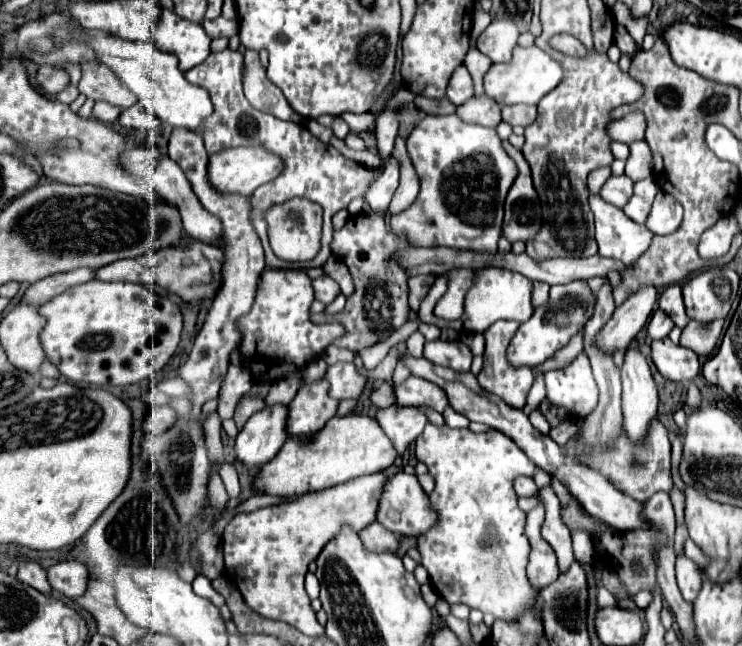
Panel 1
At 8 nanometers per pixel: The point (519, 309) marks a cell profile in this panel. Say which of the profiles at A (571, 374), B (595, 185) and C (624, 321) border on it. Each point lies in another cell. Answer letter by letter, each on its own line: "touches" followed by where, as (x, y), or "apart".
A: apart
B: apart
C: apart

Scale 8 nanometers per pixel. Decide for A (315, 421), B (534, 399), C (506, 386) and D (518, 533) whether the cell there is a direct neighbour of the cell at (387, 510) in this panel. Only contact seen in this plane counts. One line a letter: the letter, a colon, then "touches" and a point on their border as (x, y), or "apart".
A: apart
B: apart
C: apart
D: touches (437, 517)

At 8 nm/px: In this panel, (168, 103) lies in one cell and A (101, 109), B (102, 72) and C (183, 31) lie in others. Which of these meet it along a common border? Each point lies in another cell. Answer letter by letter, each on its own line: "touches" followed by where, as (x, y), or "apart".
A: apart
B: touches (116, 76)
C: touches (170, 53)

